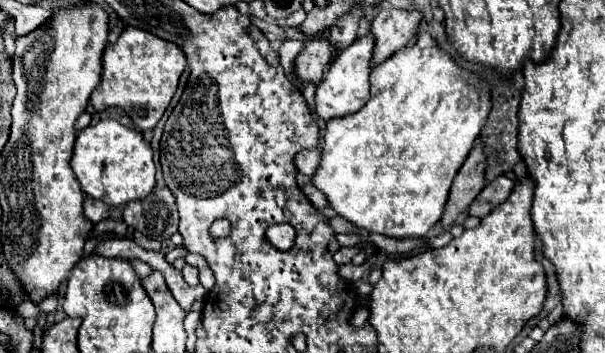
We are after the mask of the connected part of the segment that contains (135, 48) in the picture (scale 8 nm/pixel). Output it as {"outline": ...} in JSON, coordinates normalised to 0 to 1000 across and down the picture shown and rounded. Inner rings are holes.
{"outline":[[[213,74],[190,125],[177,125],[170,142],[170,215],[150,266],[150,295],[164,317],[180,300],[197,300],[230,368],[250,368],[276,312],[306,187],[309,159],[293,125]]]}

